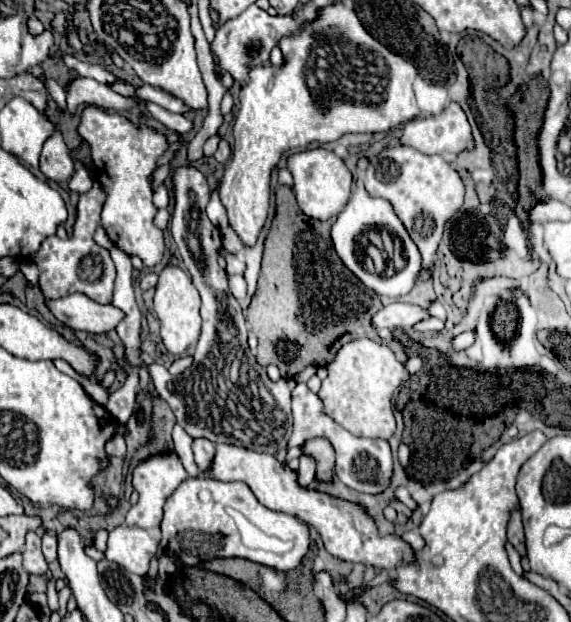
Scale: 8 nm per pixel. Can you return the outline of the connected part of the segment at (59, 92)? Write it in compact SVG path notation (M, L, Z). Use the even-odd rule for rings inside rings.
M46 79L46 87L50 91L50 97L56 101L58 111L64 113L66 111L66 93L64 93L64 89L54 79Z

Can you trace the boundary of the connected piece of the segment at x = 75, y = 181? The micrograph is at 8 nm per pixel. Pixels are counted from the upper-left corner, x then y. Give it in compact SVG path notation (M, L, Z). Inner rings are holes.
M84 167L78 169L70 179L70 189L76 191L76 193L86 193L86 191L92 189L92 185L94 185L94 181L92 181L90 173Z

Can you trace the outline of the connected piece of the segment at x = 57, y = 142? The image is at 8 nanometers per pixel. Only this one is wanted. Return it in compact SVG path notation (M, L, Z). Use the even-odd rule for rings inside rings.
M56 129L44 143L42 155L40 155L40 171L52 179L52 181L68 181L74 173L74 163L68 153L68 147L64 143L62 131Z

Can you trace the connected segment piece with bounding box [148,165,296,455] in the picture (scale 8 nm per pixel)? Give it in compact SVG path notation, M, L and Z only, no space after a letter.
M186 165L174 171L174 183L176 207L172 213L170 231L186 263L186 269L192 275L192 283L202 297L200 313L204 325L190 369L176 377L176 381L164 365L150 365L148 373L154 381L158 397L170 405L178 425L182 425L190 437L204 437L212 443L240 445L252 451L274 455L278 449L286 449L292 433L290 391L296 383L292 379L280 379L278 383L272 383L266 375L266 369L262 369L256 357L248 351L248 329L244 315L238 301L228 293L226 271L218 265L222 235L218 227L210 223L204 211L210 199L210 187L204 175L196 167Z

